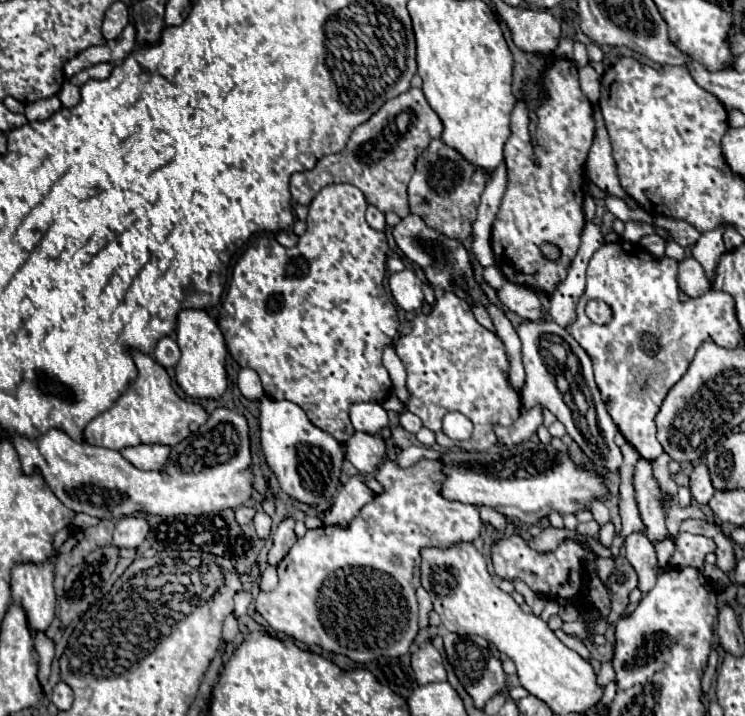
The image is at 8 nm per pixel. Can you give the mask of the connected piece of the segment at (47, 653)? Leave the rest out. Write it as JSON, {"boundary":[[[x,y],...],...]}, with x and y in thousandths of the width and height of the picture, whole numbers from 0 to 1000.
{"boundary":[[[52,883],[52,885],[47,888],[47,905],[50,905],[50,911],[52,911],[52,919],[55,919],[55,922],[66,922],[66,927],[68,927],[74,902],[71,902],[71,894],[63,891],[60,883]]]}

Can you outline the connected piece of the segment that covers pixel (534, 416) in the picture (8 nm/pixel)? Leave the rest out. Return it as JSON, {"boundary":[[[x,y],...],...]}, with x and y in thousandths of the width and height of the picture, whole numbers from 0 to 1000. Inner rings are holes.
{"boundary":[[[718,567],[707,575],[702,575],[694,589],[689,589],[689,595],[670,595],[664,601],[667,606],[667,623],[691,623],[710,615],[713,606],[718,606],[718,601],[723,598],[723,592],[729,589],[729,578],[726,578],[726,567]]]}

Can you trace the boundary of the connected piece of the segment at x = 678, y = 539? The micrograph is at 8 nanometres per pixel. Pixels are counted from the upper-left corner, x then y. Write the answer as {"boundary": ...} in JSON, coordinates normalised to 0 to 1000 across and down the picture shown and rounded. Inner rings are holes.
{"boundary":[[[914,743],[906,749],[906,774],[901,777],[898,788],[901,791],[930,791],[941,796],[946,777],[957,768],[960,768],[960,757],[954,751]]]}

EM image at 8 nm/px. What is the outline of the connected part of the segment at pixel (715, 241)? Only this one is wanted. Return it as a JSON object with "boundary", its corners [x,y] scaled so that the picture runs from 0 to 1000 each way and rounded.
{"boundary":[[[968,313],[960,321],[941,327],[941,332],[936,335],[936,341],[930,346],[930,360],[944,372],[946,383],[954,394],[962,383],[962,370],[968,358],[976,352],[973,341],[970,341],[973,318],[976,318],[976,313]]]}

